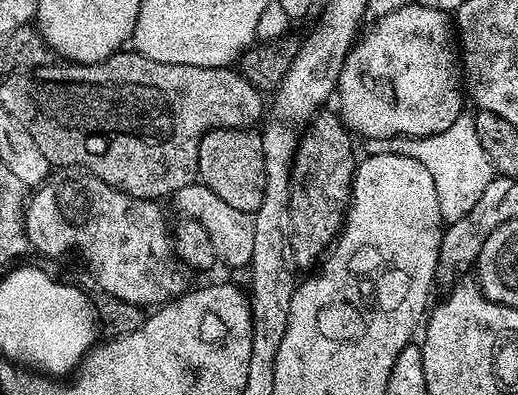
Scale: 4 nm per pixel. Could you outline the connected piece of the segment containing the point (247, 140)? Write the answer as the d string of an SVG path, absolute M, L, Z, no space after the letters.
M254 128L214 129L201 139L198 180L213 195L237 207L237 211L254 214L265 199L265 151L262 136Z

